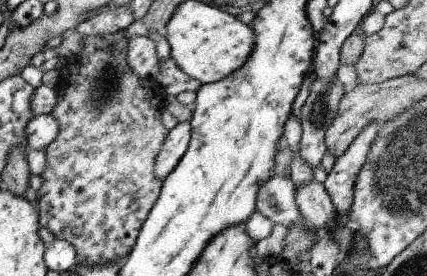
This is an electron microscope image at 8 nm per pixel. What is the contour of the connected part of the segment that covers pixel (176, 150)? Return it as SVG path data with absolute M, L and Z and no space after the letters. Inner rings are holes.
M190 121L178 122L164 136L161 150L155 157L154 173L163 180L177 166L181 155L187 150L190 133Z

